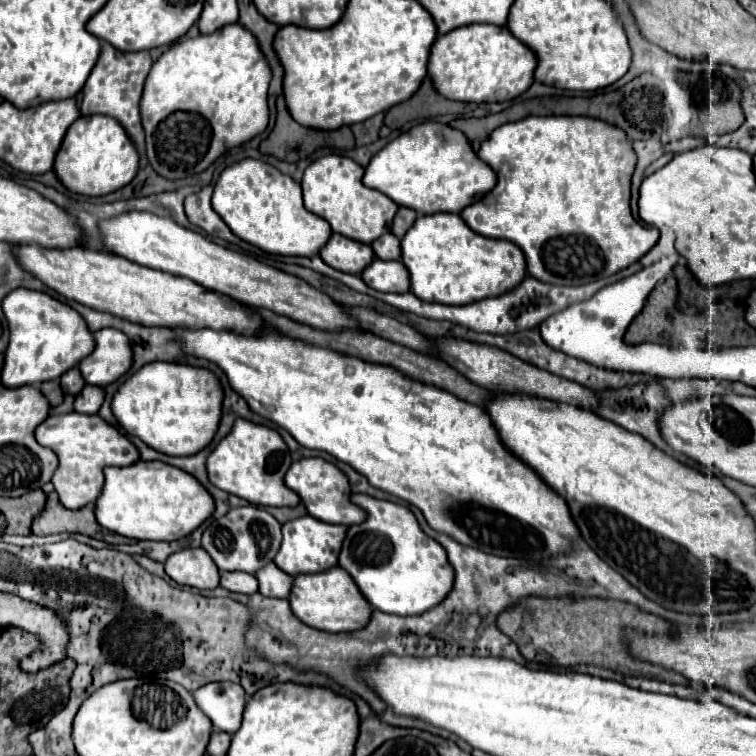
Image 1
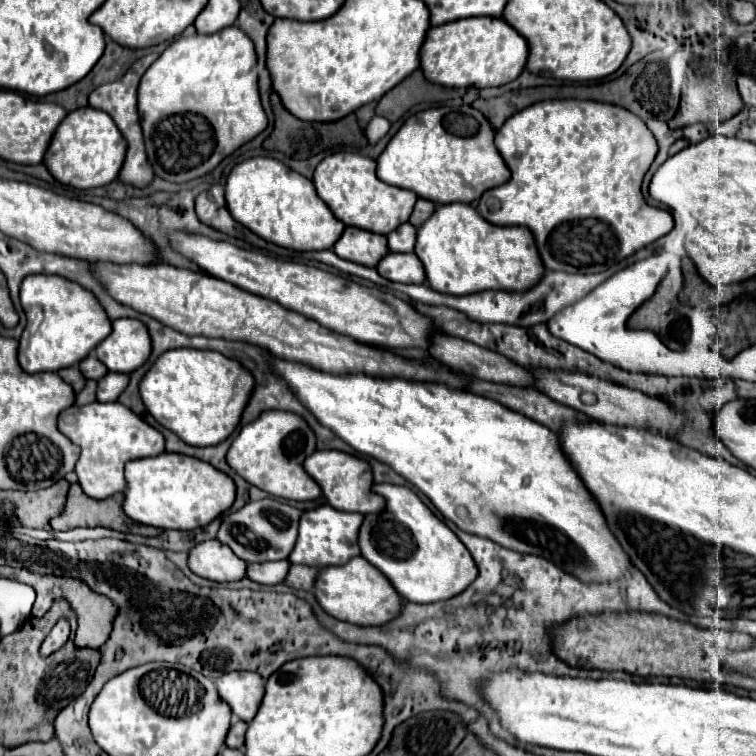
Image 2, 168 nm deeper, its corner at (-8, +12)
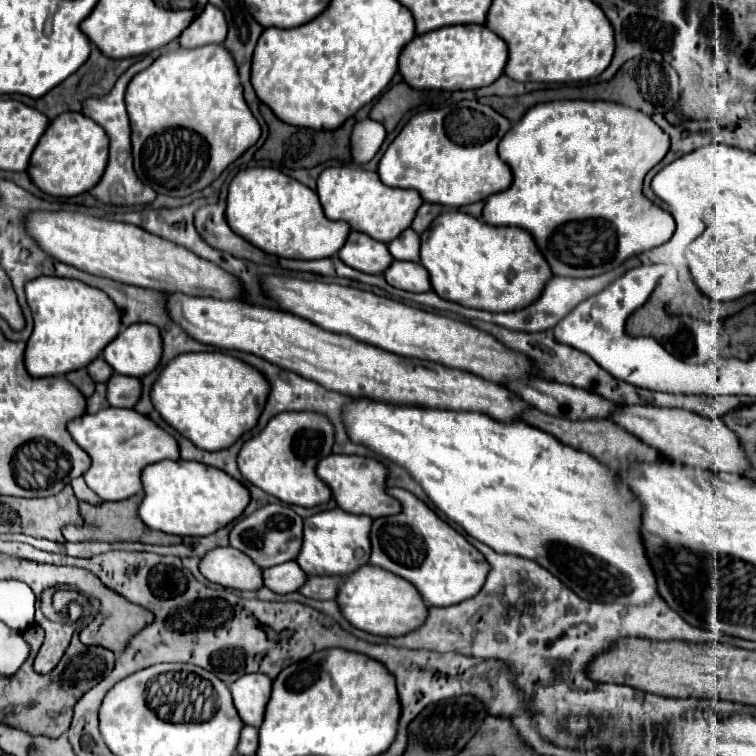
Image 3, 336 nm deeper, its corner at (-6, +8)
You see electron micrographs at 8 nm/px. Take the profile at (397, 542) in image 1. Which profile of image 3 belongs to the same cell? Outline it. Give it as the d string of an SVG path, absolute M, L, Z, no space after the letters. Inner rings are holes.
M388 488L386 492L402 504L402 510L394 516L384 516L384 518L374 520L372 530L370 530L370 542L372 542L370 564L380 566L380 568L408 580L420 592L426 606L452 606L456 602L476 596L490 570L484 556L462 534L458 534L452 526L448 526L444 520L440 520L422 500L418 500L408 490Z

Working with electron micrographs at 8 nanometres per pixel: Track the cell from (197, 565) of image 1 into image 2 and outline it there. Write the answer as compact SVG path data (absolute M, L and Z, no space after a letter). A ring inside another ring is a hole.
M206 540L192 548L188 566L194 574L214 582L234 582L246 578L246 562L230 546L218 540Z

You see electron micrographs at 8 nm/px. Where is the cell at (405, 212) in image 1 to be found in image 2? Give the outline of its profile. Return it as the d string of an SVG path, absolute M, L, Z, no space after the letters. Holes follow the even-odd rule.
M418 198L416 206L414 206L414 212L412 212L412 216L410 216L410 224L414 224L416 228L420 228L420 226L432 216L434 210L436 210L436 204L434 204L434 202L424 200L424 198Z

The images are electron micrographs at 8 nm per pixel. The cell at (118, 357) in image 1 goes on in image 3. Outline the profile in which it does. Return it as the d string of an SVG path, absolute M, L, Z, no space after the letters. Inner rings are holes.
M132 324L104 348L102 356L114 368L114 372L142 378L160 362L160 330L152 324Z

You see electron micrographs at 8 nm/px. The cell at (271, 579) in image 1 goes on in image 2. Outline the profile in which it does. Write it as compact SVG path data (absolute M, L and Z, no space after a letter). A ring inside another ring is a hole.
M292 564L284 584L294 590L312 590L316 576L318 576L318 568L306 568L300 564Z

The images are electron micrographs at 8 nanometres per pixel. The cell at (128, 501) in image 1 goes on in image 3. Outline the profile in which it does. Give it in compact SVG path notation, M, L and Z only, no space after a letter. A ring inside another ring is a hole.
M164 460L150 464L140 474L144 498L138 516L148 528L178 536L208 536L242 514L250 502L248 490L216 468L188 460Z

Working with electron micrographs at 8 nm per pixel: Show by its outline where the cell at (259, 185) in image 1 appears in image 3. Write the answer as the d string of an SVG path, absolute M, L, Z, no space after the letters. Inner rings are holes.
M248 168L234 176L228 188L226 220L230 228L260 250L282 256L316 260L336 254L348 238L350 226L324 216L314 190L276 168Z

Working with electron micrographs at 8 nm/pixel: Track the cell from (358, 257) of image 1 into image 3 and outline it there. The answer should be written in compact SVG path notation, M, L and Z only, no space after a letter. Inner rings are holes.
M350 232L338 256L350 268L356 268L366 274L382 274L394 260L388 252L388 244L372 240L362 232Z

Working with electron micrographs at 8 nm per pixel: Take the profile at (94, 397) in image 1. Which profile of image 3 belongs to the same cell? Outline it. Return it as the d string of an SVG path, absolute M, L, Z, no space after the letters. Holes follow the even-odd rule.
M114 374L106 386L108 386L106 390L108 404L118 408L134 408L142 390L142 384L138 378L122 376L122 374Z

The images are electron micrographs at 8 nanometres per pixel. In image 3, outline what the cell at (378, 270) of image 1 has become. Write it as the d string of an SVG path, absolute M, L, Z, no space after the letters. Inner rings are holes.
M394 260L386 272L384 278L390 286L408 290L408 292L428 292L430 290L430 280L428 272L420 262L398 262Z

